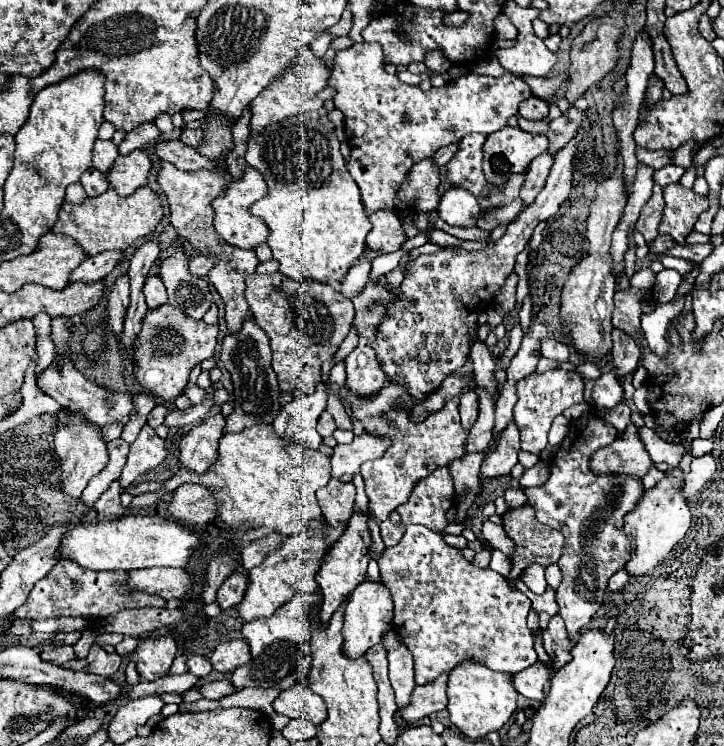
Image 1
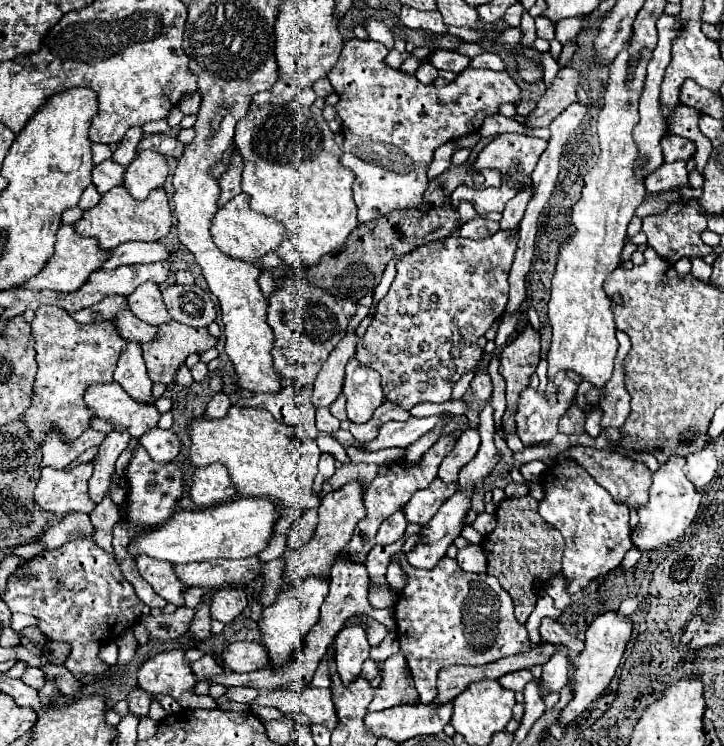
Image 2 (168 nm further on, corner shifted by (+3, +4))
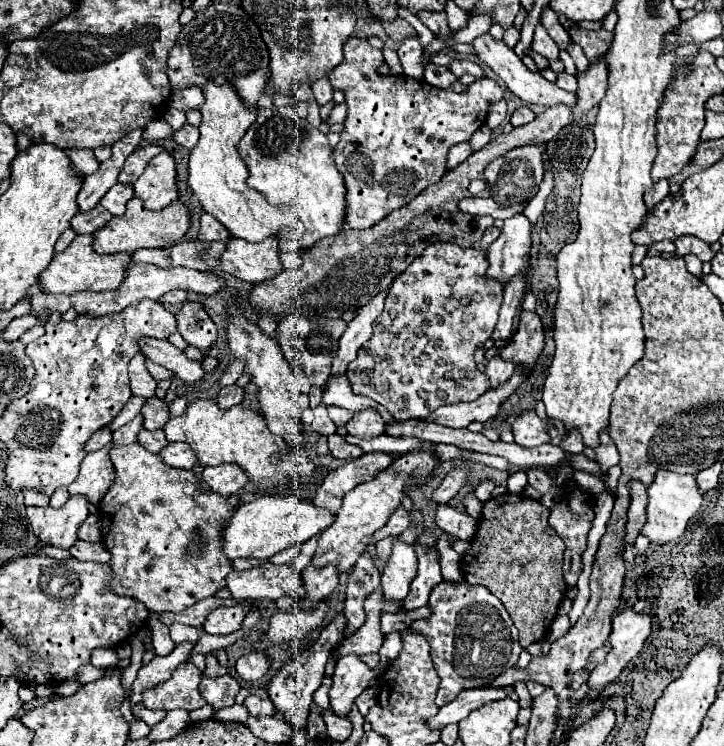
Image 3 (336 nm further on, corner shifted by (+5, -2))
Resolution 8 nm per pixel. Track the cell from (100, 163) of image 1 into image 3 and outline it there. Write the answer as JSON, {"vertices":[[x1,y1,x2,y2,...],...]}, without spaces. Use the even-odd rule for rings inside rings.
{"vertices":[[115,183,101,199,101,205,113,213,113,215,121,215,125,213,125,201,129,201,133,197,133,187,123,185,123,183]]}

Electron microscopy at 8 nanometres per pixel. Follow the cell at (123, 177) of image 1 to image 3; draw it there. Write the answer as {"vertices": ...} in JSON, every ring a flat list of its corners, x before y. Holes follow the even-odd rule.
{"vertices":[[167,151,147,163,143,175,133,183,133,193,149,209,163,209,177,199,175,161]]}

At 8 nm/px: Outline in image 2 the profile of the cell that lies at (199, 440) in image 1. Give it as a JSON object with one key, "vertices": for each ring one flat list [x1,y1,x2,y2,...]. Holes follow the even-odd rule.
{"vertices":[[217,393,209,405,207,405,207,415,211,415,213,419,223,419,227,415,227,409,231,407,231,401,229,401,229,395,227,393]]}

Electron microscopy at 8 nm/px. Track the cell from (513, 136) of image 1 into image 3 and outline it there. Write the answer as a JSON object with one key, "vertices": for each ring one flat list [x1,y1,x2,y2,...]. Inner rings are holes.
{"vertices":[[525,145,525,147,515,147,503,157,497,157,493,163,485,167,485,181,489,183,489,197,477,199,461,199,459,209,469,215,489,215,493,219,509,219,515,213,521,213,531,197,537,193,539,183,543,179,543,167,541,167,541,147,537,145]]}

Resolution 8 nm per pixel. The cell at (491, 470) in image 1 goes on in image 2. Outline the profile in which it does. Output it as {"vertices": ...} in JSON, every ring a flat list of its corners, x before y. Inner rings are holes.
{"vertices":[[531,325,525,327,525,331,503,347,499,353,499,373,505,379,507,385,507,411,503,415,503,431,505,435,515,433,515,409,521,391,529,385,529,377,535,373,539,365,539,331]]}

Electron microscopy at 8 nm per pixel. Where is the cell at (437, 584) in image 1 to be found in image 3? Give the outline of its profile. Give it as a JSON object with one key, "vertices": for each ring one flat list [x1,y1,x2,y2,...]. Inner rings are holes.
{"vertices":[[441,581,439,585,433,587,427,605,431,607,431,615,427,619,415,619,409,625,409,629,421,633,431,647,431,661,441,679,439,689,437,689,437,699,435,699,437,707,443,707,449,701,453,701,453,697,457,697,457,693,461,693,463,689,475,689,475,687,487,685,489,681,493,681,493,677,501,675,505,669,517,663,519,653,521,653,517,629,513,627,513,621,505,605,487,587,469,585,467,581,461,581,461,583]]}

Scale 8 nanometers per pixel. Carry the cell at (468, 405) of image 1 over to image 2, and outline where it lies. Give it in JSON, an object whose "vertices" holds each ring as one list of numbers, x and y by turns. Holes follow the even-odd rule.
{"vertices":[[487,367,475,371,475,377,471,381,471,389,473,389,473,397,481,403,489,401,491,399,491,393,493,393,493,383,491,383,491,375,487,371]]}

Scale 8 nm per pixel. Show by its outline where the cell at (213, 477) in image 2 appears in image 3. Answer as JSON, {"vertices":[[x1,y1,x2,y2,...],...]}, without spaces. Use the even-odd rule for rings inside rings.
{"vertices":[[223,463,219,467,205,467,201,479,207,483,207,487,213,493,223,495,223,497,237,495,247,483,245,471,237,469,237,465,229,465,229,463]]}

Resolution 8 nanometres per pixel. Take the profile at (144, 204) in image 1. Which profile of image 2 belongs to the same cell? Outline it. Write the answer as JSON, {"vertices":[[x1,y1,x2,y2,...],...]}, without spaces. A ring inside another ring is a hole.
{"vertices":[[123,185,113,187,109,193,101,197,101,203,89,211,83,213,83,219,75,223,75,229,83,237,95,237,99,245,107,251,115,249,121,243,127,241,159,241,165,235,169,235,173,227,173,215,169,207,169,199,165,195,165,189,155,189,145,201,133,199]]}

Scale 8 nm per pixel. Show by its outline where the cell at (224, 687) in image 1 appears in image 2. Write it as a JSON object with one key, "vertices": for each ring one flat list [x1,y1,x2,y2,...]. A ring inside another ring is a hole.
{"vertices":[[229,687,227,691,227,699,231,701,237,701,237,703,245,703,245,705,251,705,255,699,257,699,259,691,255,689,247,689,247,687]]}

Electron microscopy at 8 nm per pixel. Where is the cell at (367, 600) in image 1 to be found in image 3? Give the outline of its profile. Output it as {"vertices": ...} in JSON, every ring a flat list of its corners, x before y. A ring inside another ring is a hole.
{"vertices":[[351,653,347,657,339,657,337,665,335,665,335,673,333,673,333,687,329,691,329,701,331,701,331,709,345,717,355,701,357,695,363,693,363,689,367,689,369,681,373,679,371,669,361,661,359,655]]}

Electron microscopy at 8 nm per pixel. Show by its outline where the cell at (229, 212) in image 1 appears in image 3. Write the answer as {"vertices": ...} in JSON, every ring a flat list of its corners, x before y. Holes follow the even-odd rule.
{"vertices":[[273,235,273,237,267,237,259,243,249,243,249,241,243,241,239,237,229,237,227,239,227,247,225,251,221,253,219,257,219,267,227,273,231,273,233,277,239,277,243,281,249,281,249,283,263,283,267,281,269,277,275,277,279,271,281,271,281,263,279,263,279,239]]}

